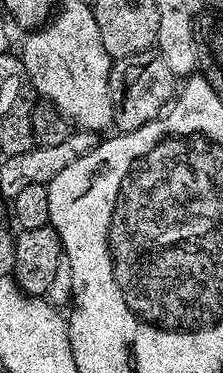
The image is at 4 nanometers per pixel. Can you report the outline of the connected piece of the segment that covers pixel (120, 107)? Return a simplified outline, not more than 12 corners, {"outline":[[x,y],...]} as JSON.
{"outline":[[155,49],[111,64],[114,126],[167,110],[177,78]]}

